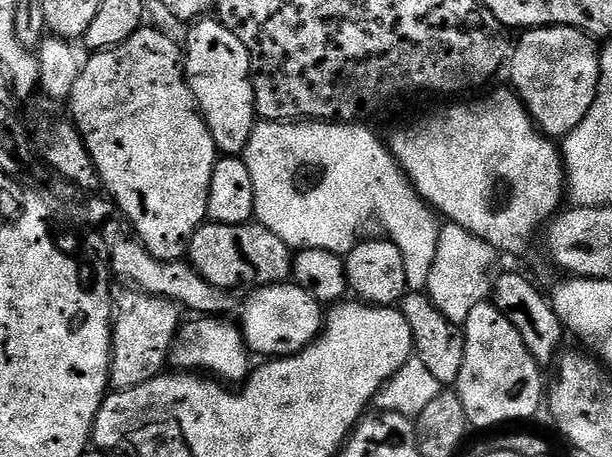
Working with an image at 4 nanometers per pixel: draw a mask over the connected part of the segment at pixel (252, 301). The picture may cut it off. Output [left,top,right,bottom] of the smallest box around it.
[240,282,324,357]

